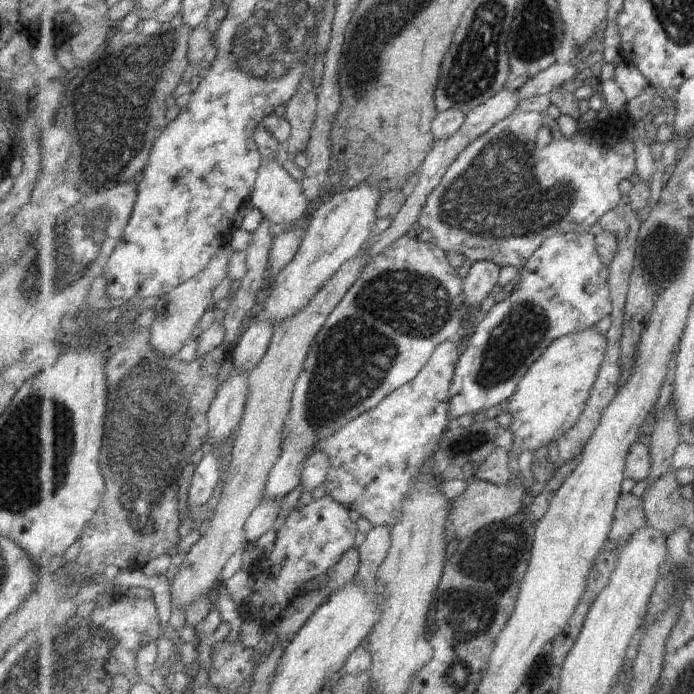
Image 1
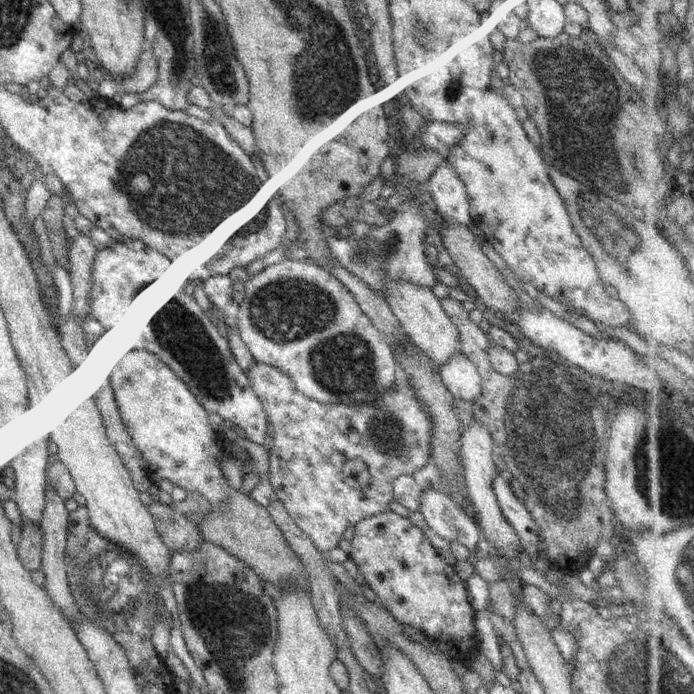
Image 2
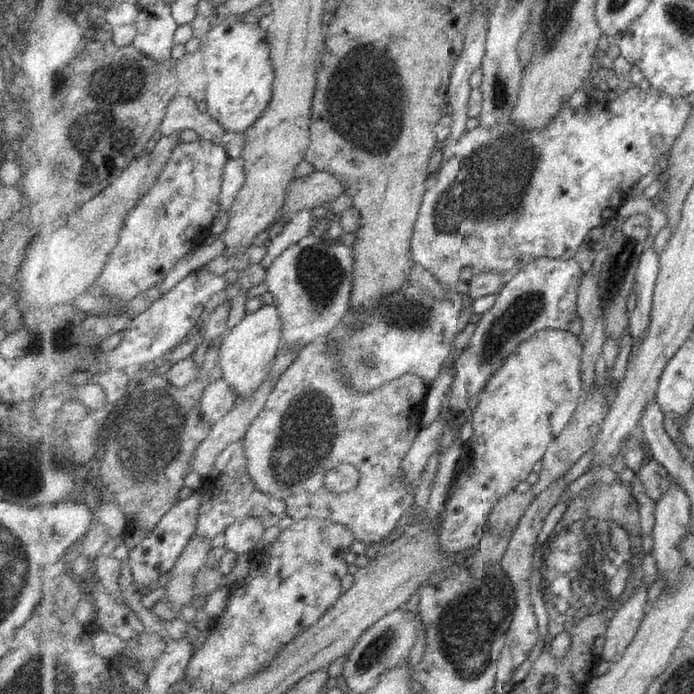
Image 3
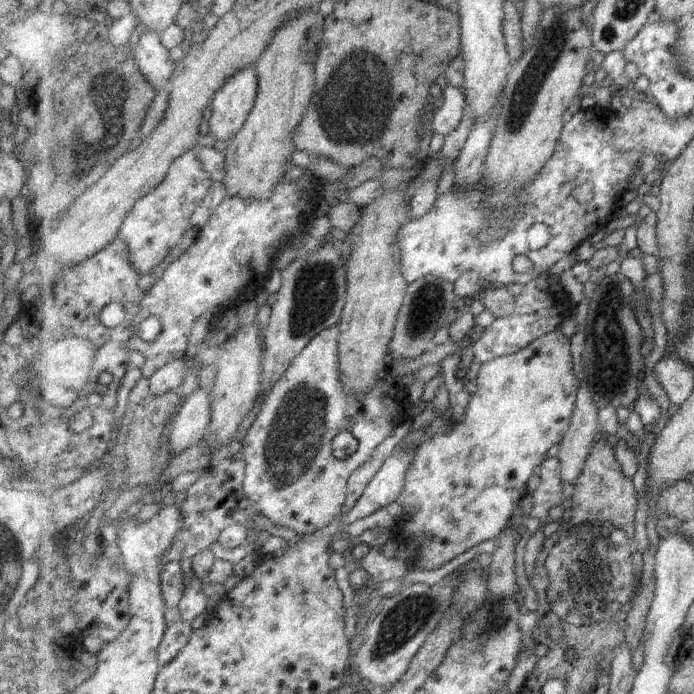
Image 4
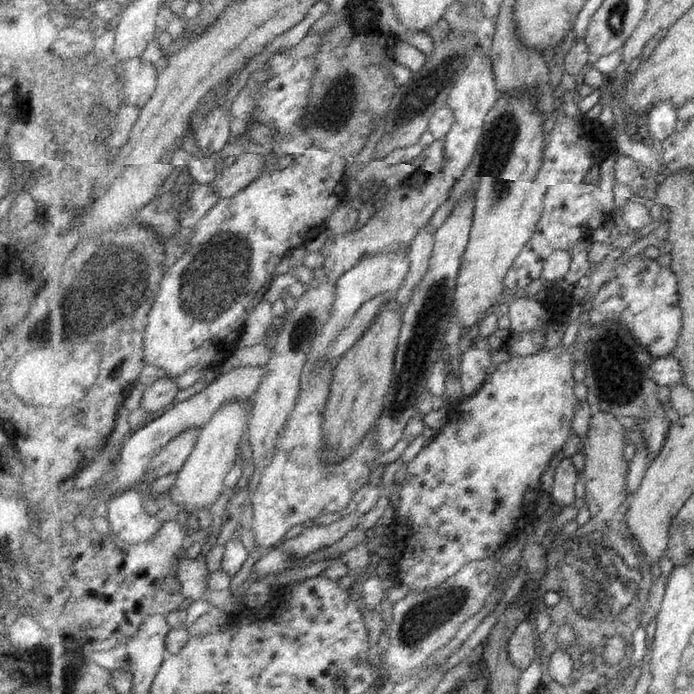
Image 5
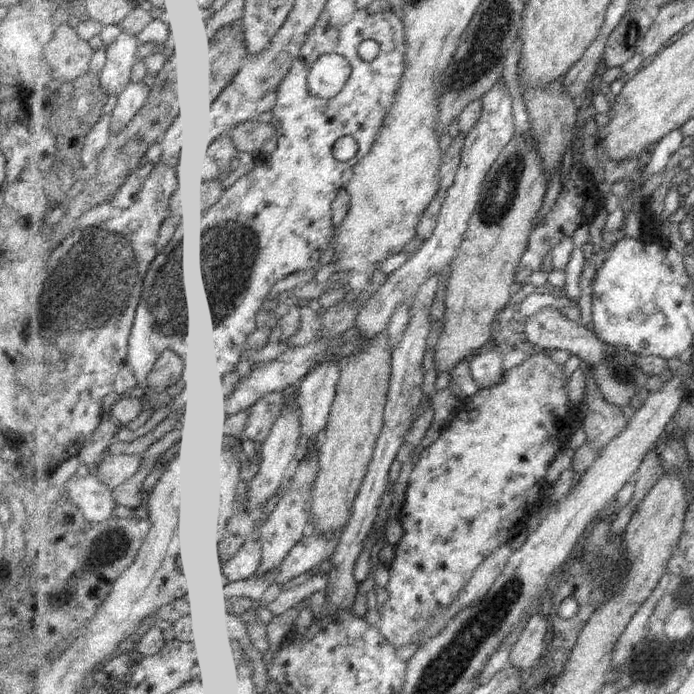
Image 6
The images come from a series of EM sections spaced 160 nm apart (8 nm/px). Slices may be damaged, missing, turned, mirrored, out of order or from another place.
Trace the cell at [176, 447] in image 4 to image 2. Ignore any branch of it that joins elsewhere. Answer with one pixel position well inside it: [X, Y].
[457, 376]

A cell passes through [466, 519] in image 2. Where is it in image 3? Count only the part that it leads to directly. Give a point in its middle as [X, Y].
[243, 536]

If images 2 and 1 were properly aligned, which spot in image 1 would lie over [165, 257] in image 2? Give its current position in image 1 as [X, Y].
[522, 264]

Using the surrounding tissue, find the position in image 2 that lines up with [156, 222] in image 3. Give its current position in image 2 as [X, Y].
[541, 220]

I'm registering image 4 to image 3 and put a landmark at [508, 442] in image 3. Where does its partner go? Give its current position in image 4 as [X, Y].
[508, 448]

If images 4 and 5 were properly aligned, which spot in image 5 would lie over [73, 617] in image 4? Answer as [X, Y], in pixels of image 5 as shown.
[82, 618]

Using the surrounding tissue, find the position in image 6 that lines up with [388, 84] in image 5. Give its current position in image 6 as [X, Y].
[415, 83]

